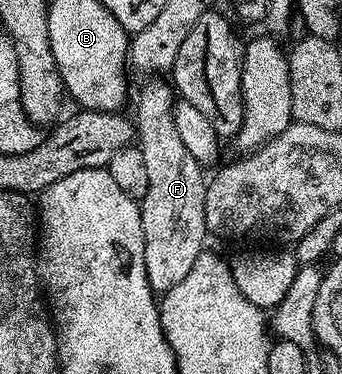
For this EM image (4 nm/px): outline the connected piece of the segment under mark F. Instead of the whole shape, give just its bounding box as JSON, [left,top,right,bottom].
[141,159,209,293]

